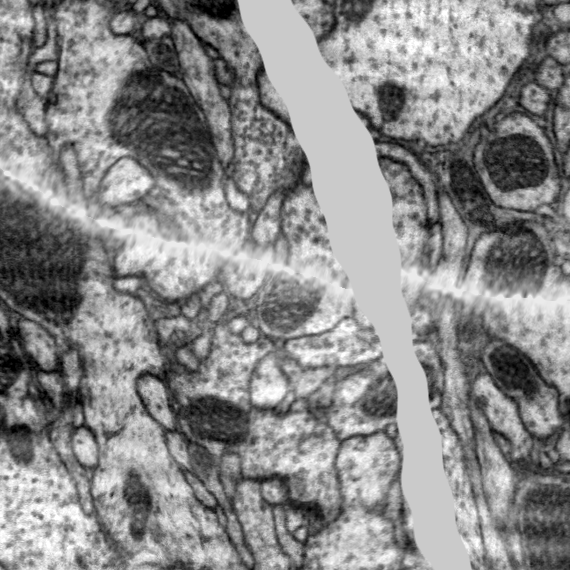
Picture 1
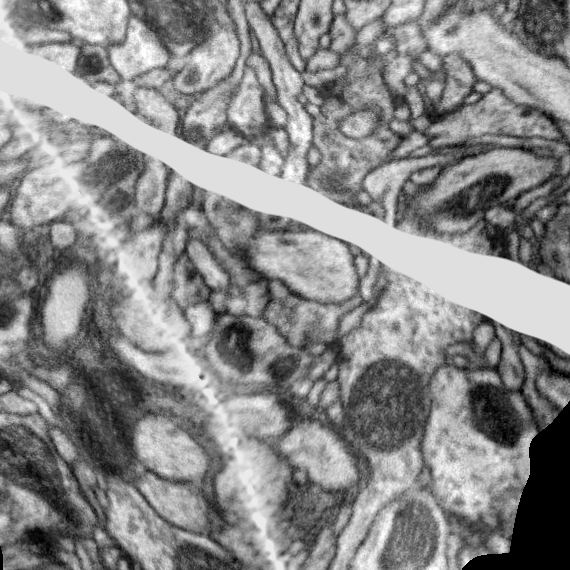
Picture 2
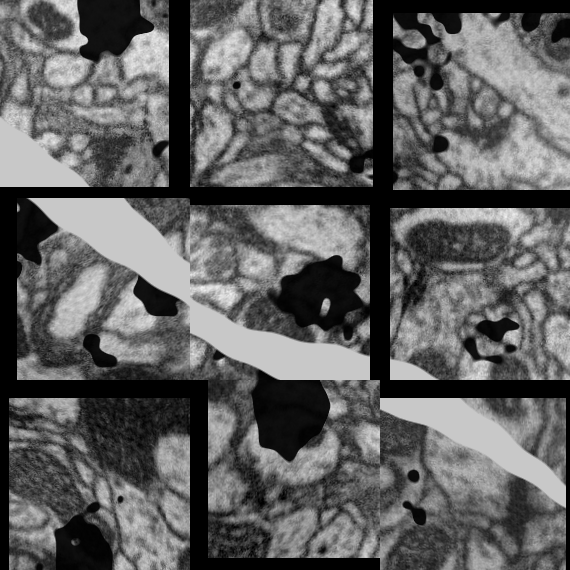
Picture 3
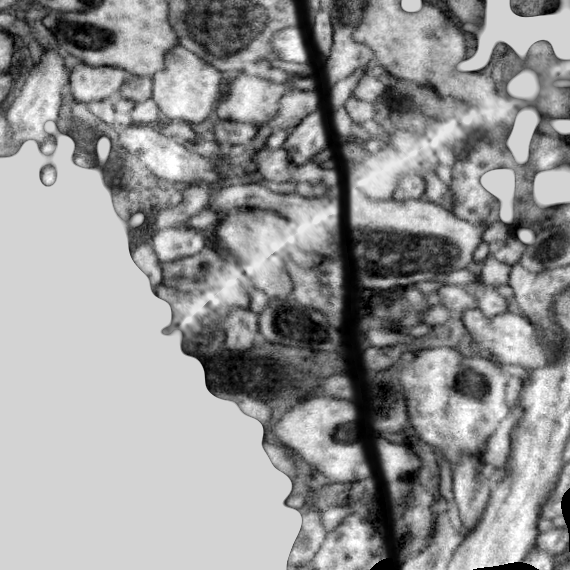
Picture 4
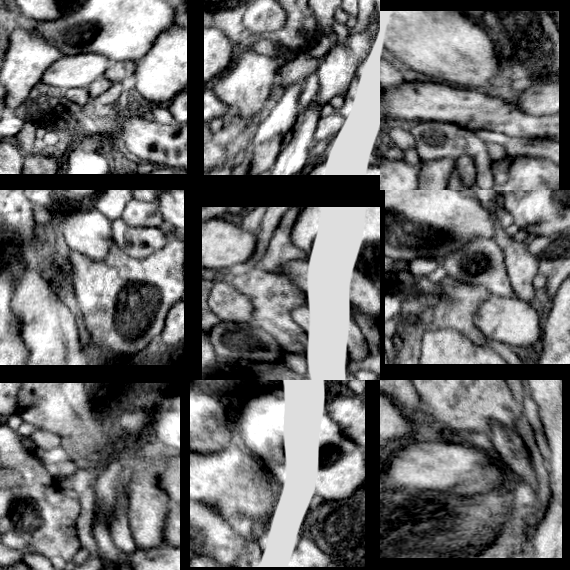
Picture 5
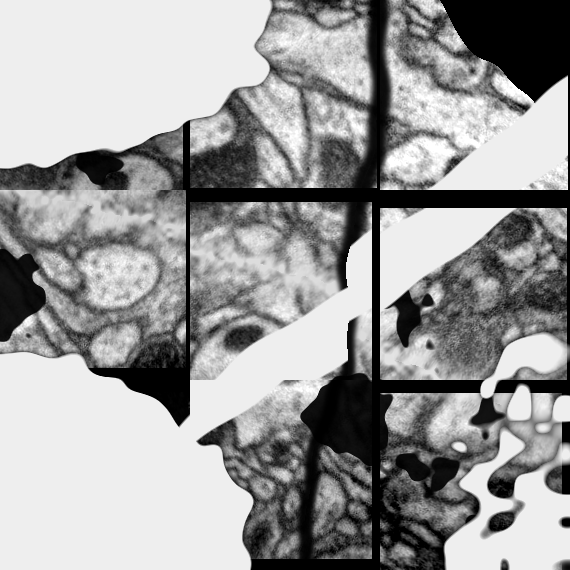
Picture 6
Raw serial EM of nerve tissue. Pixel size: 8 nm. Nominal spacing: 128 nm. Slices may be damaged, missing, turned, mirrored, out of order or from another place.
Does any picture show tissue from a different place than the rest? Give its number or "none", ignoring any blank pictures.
1

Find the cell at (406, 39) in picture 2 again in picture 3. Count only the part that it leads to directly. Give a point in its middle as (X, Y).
(458, 81)

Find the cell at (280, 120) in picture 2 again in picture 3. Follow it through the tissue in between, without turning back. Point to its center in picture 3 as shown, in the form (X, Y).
(289, 55)

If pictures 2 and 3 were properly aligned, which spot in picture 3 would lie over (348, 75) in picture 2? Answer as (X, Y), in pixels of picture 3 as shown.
(366, 55)

